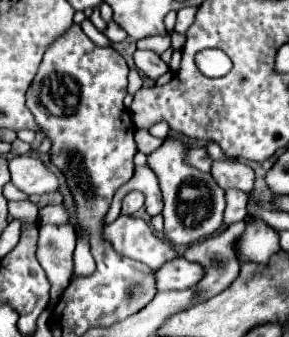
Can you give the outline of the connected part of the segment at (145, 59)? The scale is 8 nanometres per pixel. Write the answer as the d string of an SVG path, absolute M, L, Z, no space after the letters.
M135 51L135 65L141 73L145 73L153 81L169 71L169 67L153 51Z

